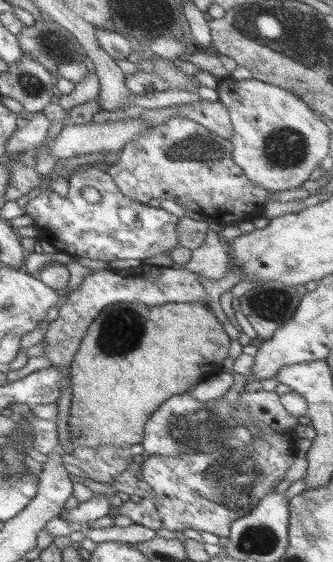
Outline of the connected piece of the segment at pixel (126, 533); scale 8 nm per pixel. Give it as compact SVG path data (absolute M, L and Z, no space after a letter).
M132 524L126 527L113 525L105 528L88 528L83 530L85 538L92 542L122 542L124 544L136 544L146 542L157 534L155 530L146 528L139 524Z

